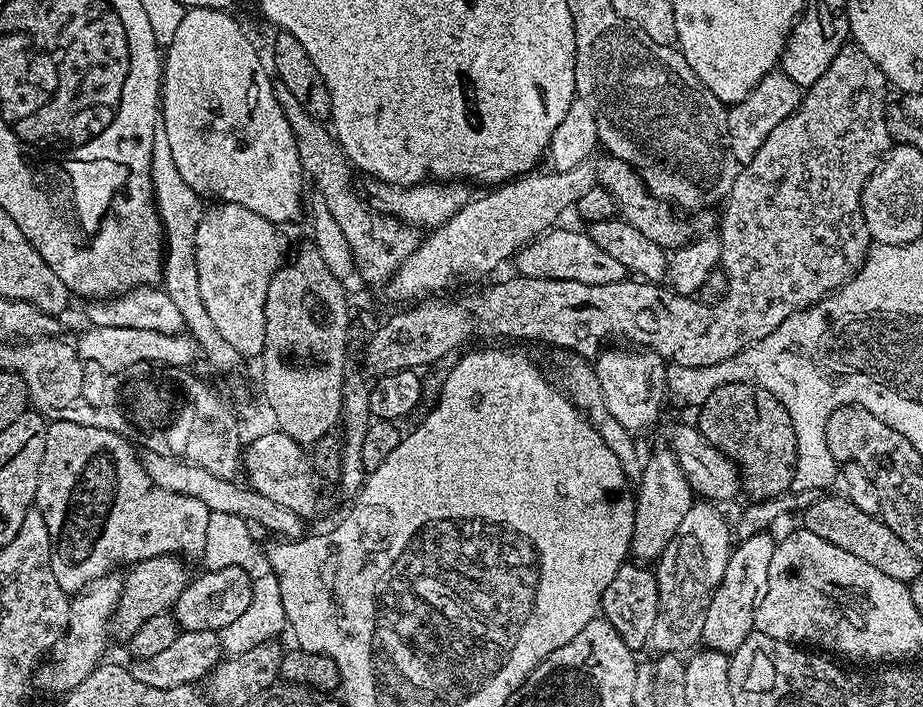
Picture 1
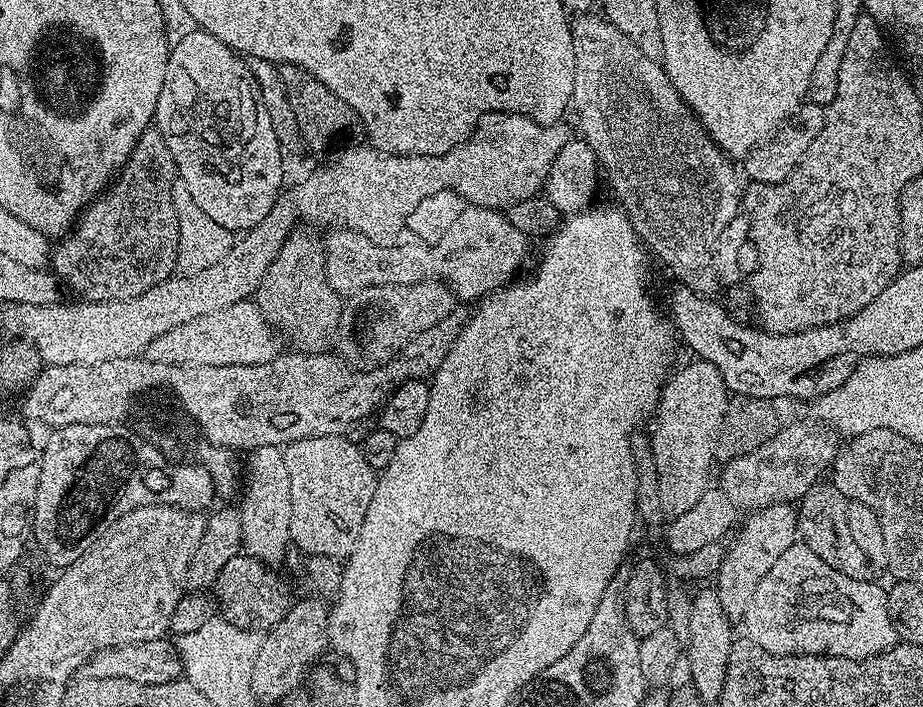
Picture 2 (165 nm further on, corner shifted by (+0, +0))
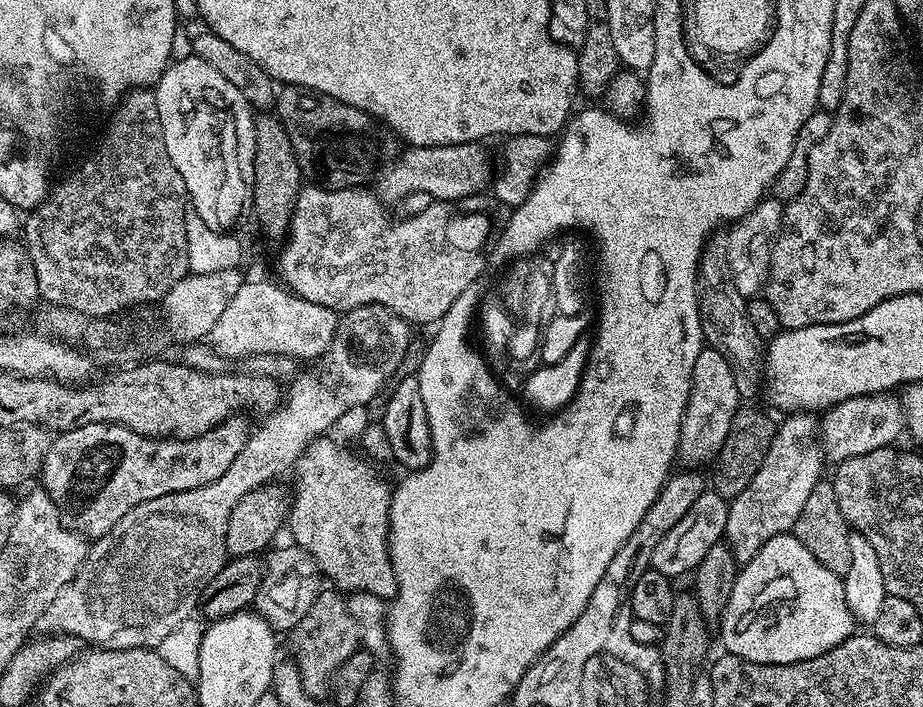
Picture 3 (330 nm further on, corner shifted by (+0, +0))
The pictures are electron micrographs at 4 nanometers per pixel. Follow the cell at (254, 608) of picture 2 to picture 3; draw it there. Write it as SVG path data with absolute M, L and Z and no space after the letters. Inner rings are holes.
M295 546L275 548L267 553L268 560L266 558L263 561L264 577L258 586L254 608L277 633L288 634L298 626L298 622L302 622L302 618L306 618L310 606L314 606L322 590L322 573L314 558L306 554L306 550Z

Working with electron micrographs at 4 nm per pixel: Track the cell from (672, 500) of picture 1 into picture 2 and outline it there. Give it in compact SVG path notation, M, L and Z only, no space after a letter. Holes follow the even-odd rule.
M696 358L685 368L677 367L674 374L669 375L660 392L658 411L651 425L650 443L654 466L658 470L658 494L662 498L662 506L669 517L675 518L686 514L690 506L698 503L698 498L708 491L712 476L712 455L716 452L716 440L721 439L724 427L724 415L730 403L728 387L724 385L722 374L718 374L718 366Z

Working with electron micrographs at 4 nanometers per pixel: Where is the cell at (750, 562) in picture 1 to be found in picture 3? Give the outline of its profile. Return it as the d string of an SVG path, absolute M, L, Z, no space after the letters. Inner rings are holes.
M804 410L785 416L788 417L784 421L782 419L779 421L776 437L770 442L770 450L766 454L762 466L754 474L750 486L746 486L746 490L742 490L742 494L735 496L728 505L724 540L736 559L737 565L740 566L748 564L750 558L754 558L754 554L758 554L758 550L762 550L762 546L766 542L770 542L770 538L783 536L795 529L798 514L802 514L802 505L806 503L806 498L810 498L814 486L821 480L823 472L820 471L823 470L824 464L826 465L821 445L817 441L816 444L812 441L818 436L817 417L812 417L815 415Z

